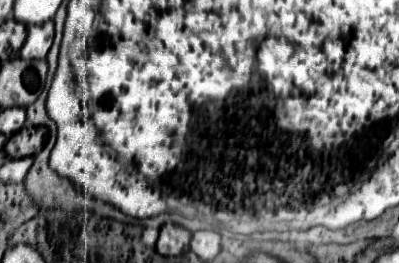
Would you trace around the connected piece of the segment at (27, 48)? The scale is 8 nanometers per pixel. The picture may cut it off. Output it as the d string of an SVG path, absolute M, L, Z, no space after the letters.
M44 23L42 27L30 27L28 39L20 49L22 59L44 59L54 39L54 23Z

